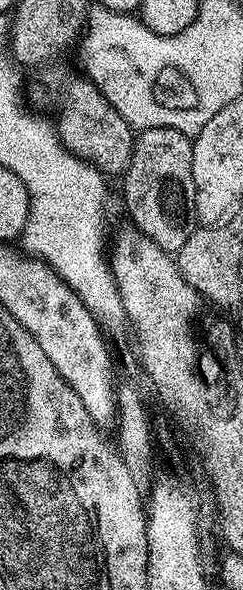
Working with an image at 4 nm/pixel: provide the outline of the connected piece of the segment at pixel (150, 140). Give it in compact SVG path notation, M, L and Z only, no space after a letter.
M143 128L137 133L132 162L121 177L126 212L137 231L166 252L176 254L195 230L196 182L192 178L191 137L171 128Z

